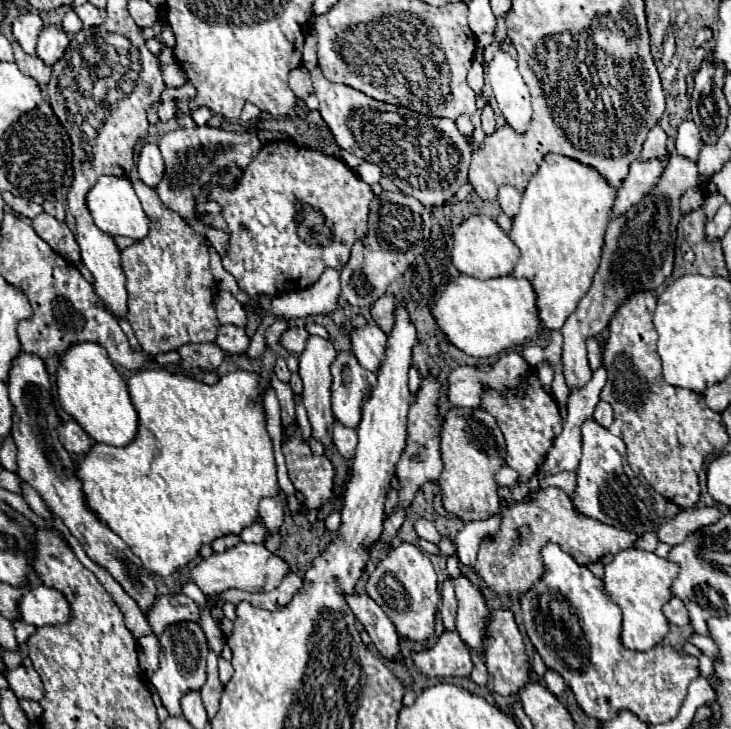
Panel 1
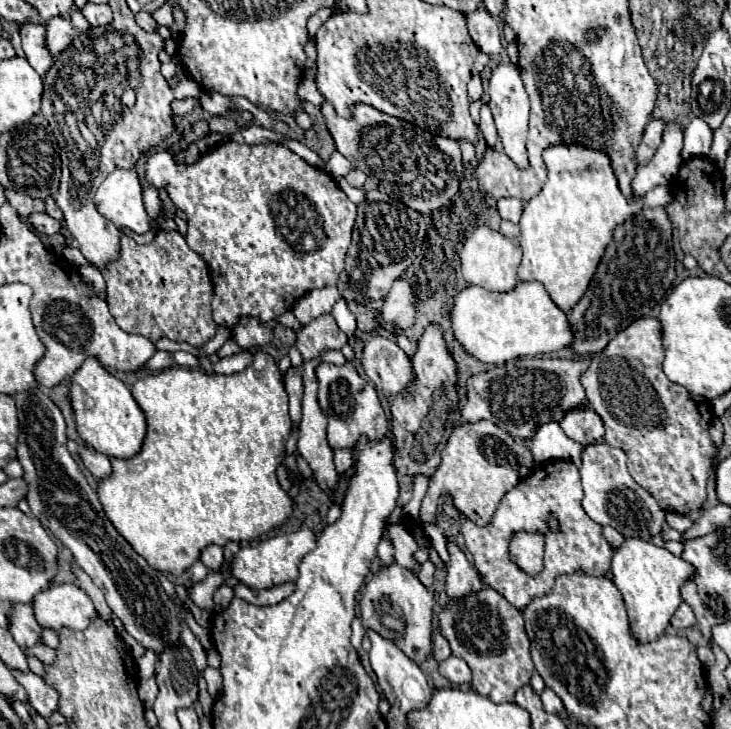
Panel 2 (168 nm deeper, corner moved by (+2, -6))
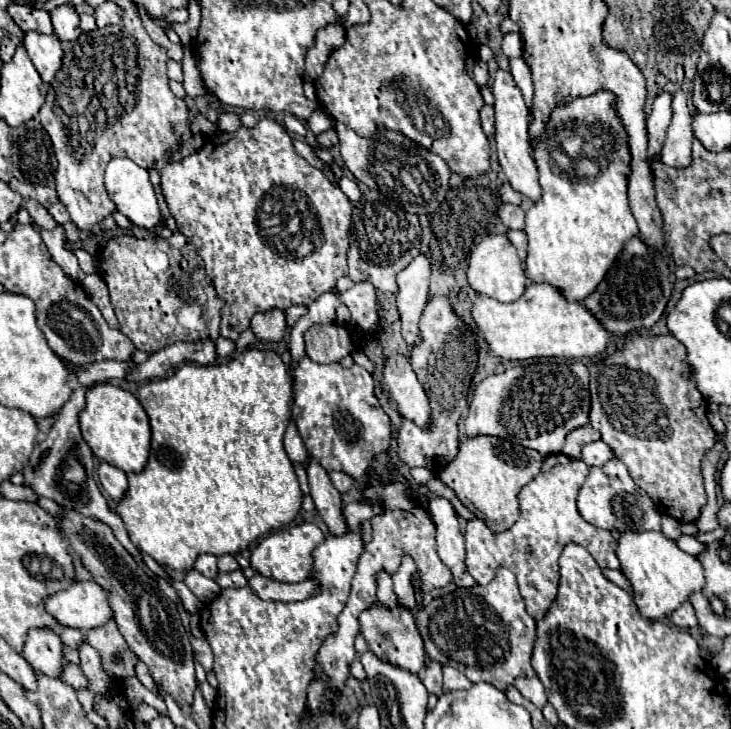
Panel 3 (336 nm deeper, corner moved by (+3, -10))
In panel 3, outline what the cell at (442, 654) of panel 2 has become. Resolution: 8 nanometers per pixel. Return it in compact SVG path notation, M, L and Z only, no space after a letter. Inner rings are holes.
M430 662L426 666L426 670L420 674L428 694L434 694L434 696L442 696L444 690L442 690L442 666L438 662Z

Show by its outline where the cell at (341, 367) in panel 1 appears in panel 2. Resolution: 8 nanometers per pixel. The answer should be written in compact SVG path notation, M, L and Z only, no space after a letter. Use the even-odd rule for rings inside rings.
M345 362L343 366L335 364L321 364L317 368L317 378L319 378L319 404L323 414L329 420L327 426L327 440L331 448L353 448L359 436L367 436L371 440L381 440L385 432L389 430L387 426L387 416L381 408L379 396L375 386L365 382L355 366L351 362Z

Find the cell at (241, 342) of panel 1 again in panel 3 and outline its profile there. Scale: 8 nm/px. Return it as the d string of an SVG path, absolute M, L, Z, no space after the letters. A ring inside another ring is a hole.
M272 308L268 312L258 312L252 318L252 330L260 340L268 340L268 342L278 342L284 334L284 330L288 328L286 324L286 312Z

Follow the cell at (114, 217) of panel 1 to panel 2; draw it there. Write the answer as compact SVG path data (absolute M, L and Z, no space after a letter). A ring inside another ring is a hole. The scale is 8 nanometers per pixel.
M117 168L103 180L103 184L95 192L95 208L119 230L129 228L135 234L145 234L149 230L139 176L133 168Z

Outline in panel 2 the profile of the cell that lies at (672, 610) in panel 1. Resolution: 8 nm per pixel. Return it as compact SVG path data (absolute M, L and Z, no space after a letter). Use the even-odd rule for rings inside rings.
M683 602L677 612L673 614L671 618L671 626L677 628L677 630L685 630L685 628L691 628L695 624L695 616L693 616L693 610Z

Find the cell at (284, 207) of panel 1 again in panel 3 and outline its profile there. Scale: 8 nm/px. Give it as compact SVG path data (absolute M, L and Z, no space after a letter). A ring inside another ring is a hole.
M262 118L254 128L240 128L236 132L214 132L210 134L210 138L206 140L206 144L190 154L188 158L180 160L180 162L170 162L160 170L162 176L162 194L166 198L166 204L170 208L170 214L176 220L178 230L188 236L194 246L196 252L200 254L200 258L206 264L206 272L212 278L214 286L216 286L216 294L226 302L224 310L222 310L222 326L220 326L220 336L236 340L240 336L240 332L244 332L250 326L250 320L256 312L264 312L270 308L290 308L294 304L312 304L320 294L330 292L336 286L336 280L348 274L348 264L346 264L346 252L348 252L348 232L350 232L350 216L352 216L352 204L348 200L348 196L338 188L338 184L332 184L328 180L328 176L310 166L302 156L296 154L296 150L292 150L292 138L286 132L286 128L274 120L274 118Z

